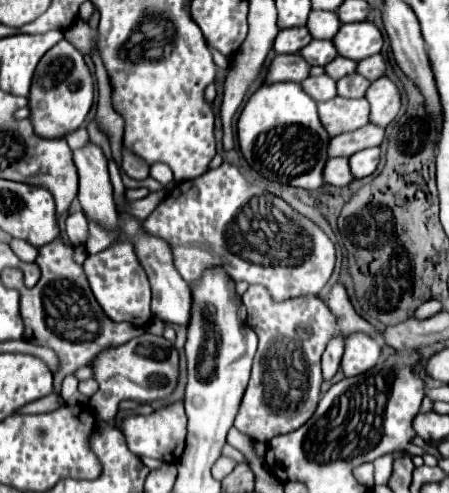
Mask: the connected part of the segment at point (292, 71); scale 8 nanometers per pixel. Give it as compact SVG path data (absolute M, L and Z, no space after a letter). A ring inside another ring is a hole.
M299 53L295 55L277 55L269 69L265 83L279 83L279 81L303 81L309 77L309 63L303 61Z

